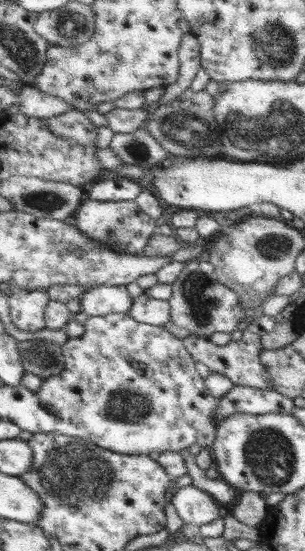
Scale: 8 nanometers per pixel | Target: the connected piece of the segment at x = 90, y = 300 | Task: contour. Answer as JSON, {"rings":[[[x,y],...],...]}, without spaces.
{"rings":[[[94,286],[80,298],[82,310],[90,316],[130,314],[133,300],[126,286]]]}

